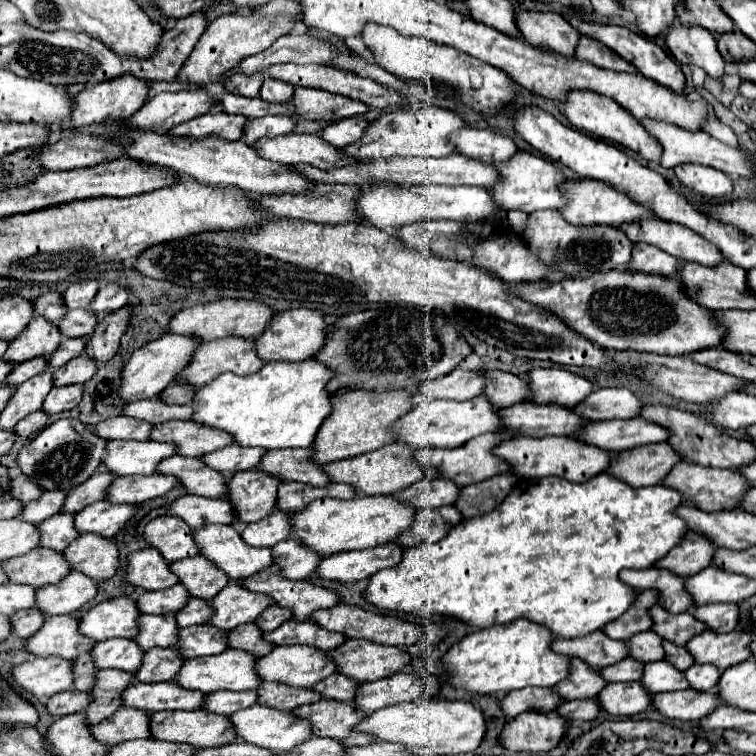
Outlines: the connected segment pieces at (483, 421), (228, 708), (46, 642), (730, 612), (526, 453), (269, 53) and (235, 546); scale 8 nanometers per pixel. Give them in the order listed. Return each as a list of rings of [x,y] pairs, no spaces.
[[[476,396],[472,400],[464,402],[452,402],[452,400],[432,400],[424,402],[416,408],[412,408],[406,416],[402,416],[394,424],[396,440],[406,442],[414,448],[458,448],[466,444],[470,438],[476,438],[486,432],[500,432],[502,430],[502,416],[500,408],[492,404],[492,400],[482,396]]]
[[[244,690],[244,692],[216,692],[208,694],[204,708],[208,708],[214,714],[234,714],[236,710],[244,710],[248,706],[256,704],[256,690]]]
[[[62,614],[46,618],[44,626],[28,638],[28,652],[36,656],[62,656],[62,658],[78,658],[80,654],[86,654],[94,642],[92,638],[84,638],[80,634],[80,618]]]
[[[704,604],[698,606],[692,614],[700,618],[710,630],[716,632],[732,632],[738,626],[738,614],[736,614],[738,604]]]
[[[544,436],[544,438],[512,438],[508,442],[502,442],[494,450],[500,458],[508,460],[512,464],[514,474],[524,478],[544,478],[544,476],[560,476],[570,482],[586,482],[588,478],[594,478],[600,472],[606,472],[610,468],[610,462],[614,460],[614,452],[600,450],[598,446],[586,444],[574,436]]]
[[[308,34],[302,36],[282,36],[278,38],[268,50],[262,50],[260,54],[252,54],[244,60],[240,60],[238,66],[234,66],[232,70],[224,72],[220,76],[220,84],[224,84],[228,78],[232,78],[232,74],[244,74],[244,76],[252,76],[256,72],[264,72],[266,68],[274,66],[274,64],[324,64],[324,60],[332,60],[334,58],[334,50],[330,46],[330,42],[320,38],[312,38]]]
[[[206,524],[198,530],[194,530],[194,538],[196,544],[200,546],[200,554],[206,556],[208,560],[216,562],[218,568],[222,568],[228,578],[236,580],[236,578],[248,578],[248,574],[256,574],[268,566],[272,566],[272,548],[256,548],[256,546],[248,546],[242,538],[240,532],[234,526],[226,526],[226,524]]]

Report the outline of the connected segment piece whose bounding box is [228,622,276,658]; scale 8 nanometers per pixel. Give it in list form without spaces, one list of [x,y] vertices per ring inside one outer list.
[[[242,624],[234,630],[228,632],[228,646],[230,648],[242,648],[250,654],[254,654],[256,658],[262,658],[264,654],[268,654],[268,650],[274,650],[276,646],[272,646],[272,642],[264,642],[264,632],[254,624]]]

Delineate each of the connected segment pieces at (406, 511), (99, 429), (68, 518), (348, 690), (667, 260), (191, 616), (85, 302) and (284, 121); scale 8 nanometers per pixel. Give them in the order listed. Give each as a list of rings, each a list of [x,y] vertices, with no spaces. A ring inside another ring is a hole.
[[[356,496],[352,500],[338,498],[322,498],[314,500],[302,512],[292,516],[294,536],[314,548],[318,554],[330,556],[346,550],[364,550],[388,544],[398,538],[408,526],[412,526],[412,518],[416,518],[416,510],[412,506],[404,506],[404,502],[396,502],[394,496]]]
[[[114,416],[96,426],[96,434],[106,440],[148,440],[152,432],[150,422],[136,422],[136,418]]]
[[[56,514],[44,522],[38,524],[42,532],[40,546],[52,548],[52,550],[66,550],[72,540],[76,540],[80,534],[76,534],[76,526],[72,526],[74,514]]]
[[[338,672],[314,686],[314,690],[320,692],[324,698],[332,698],[340,702],[354,702],[356,688],[360,688],[360,682],[352,682],[352,678],[344,678],[344,674]]]
[[[640,242],[632,250],[632,272],[646,272],[646,274],[660,274],[674,278],[680,270],[680,260],[664,254],[664,250],[656,246],[648,246],[648,242]]]
[[[192,598],[184,610],[180,610],[176,614],[176,622],[180,628],[186,626],[194,626],[194,624],[206,624],[208,618],[212,614],[212,606],[208,606],[208,600],[200,600],[200,598]]]
[[[84,280],[78,284],[72,284],[62,296],[70,310],[74,308],[88,308],[92,298],[96,298],[96,290],[100,288],[102,280]]]
[[[264,116],[256,120],[248,120],[244,126],[242,142],[250,144],[260,138],[276,138],[280,134],[288,134],[294,130],[294,118],[288,116]]]

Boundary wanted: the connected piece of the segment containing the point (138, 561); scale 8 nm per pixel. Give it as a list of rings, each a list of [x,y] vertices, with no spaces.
[[[138,550],[128,556],[126,580],[144,590],[166,590],[176,584],[176,574],[168,570],[168,562],[158,550]]]

